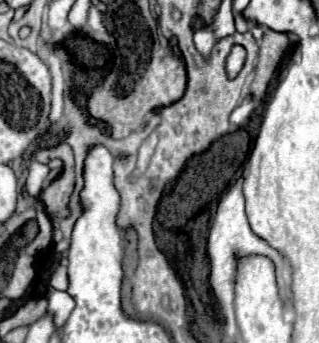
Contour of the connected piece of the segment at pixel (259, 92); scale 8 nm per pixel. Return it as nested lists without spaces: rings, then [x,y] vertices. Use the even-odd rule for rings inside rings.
[[[268,28],[264,30],[264,38],[260,42],[260,54],[258,54],[258,66],[256,66],[256,76],[250,86],[250,94],[260,100],[266,94],[266,86],[288,46],[288,36],[280,32],[270,32]]]

